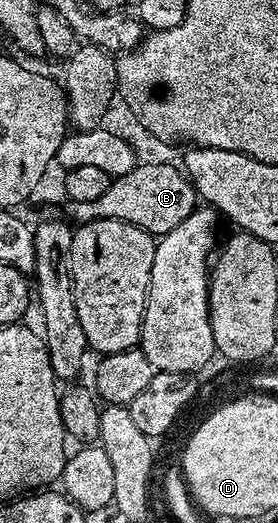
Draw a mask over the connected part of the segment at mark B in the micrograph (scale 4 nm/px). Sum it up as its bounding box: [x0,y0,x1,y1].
[73,163,197,237]

